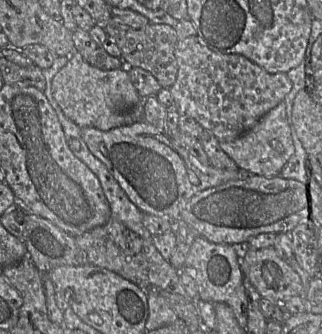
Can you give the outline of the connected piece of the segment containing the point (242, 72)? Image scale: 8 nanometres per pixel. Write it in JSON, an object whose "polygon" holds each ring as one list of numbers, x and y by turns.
{"polygon":[[194,35,178,40,175,57,177,79,169,88,180,116,189,116,219,141,233,141,284,101,292,89,286,73,271,74,239,54,221,54,211,50]]}

